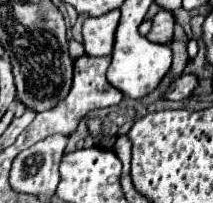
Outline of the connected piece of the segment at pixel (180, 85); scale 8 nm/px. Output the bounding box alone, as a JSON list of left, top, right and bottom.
[163,75,197,101]

